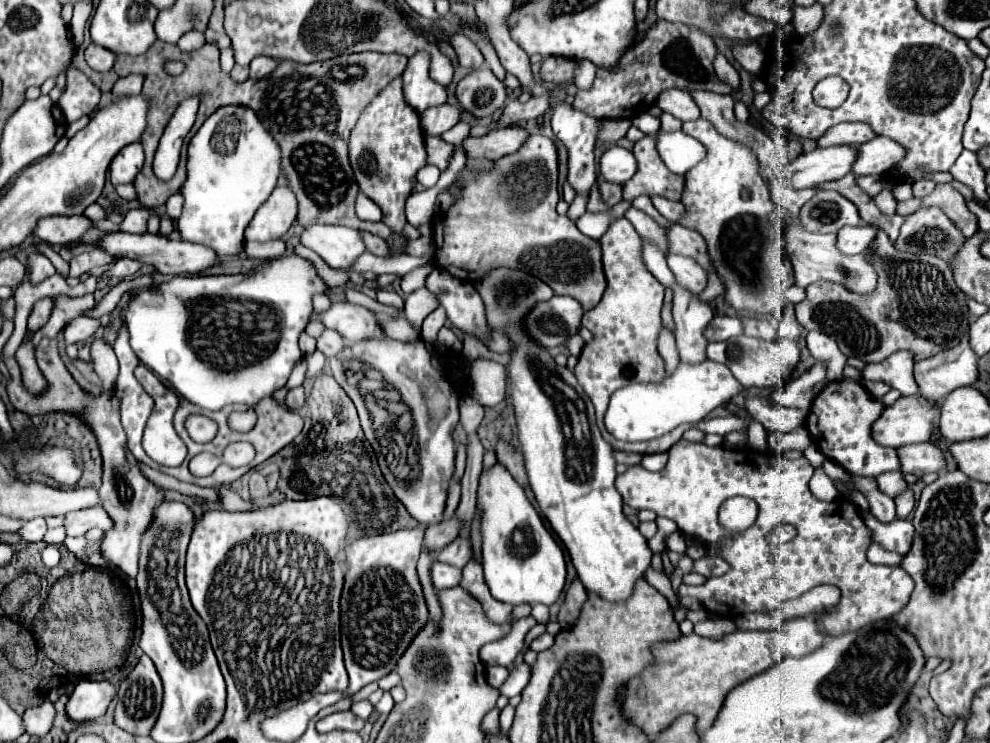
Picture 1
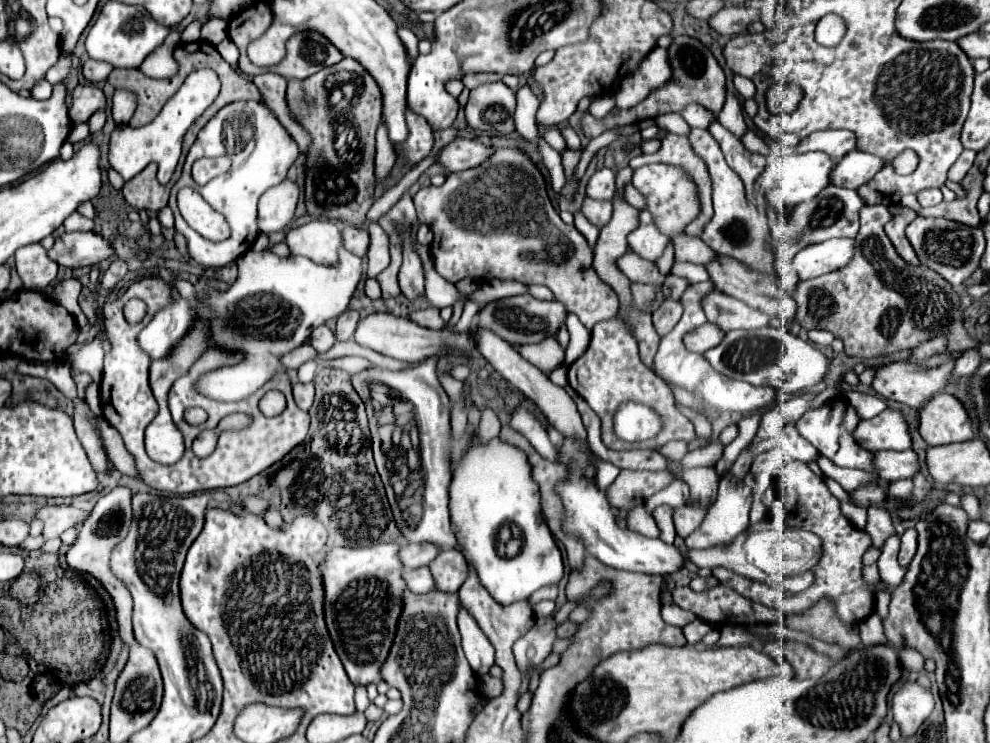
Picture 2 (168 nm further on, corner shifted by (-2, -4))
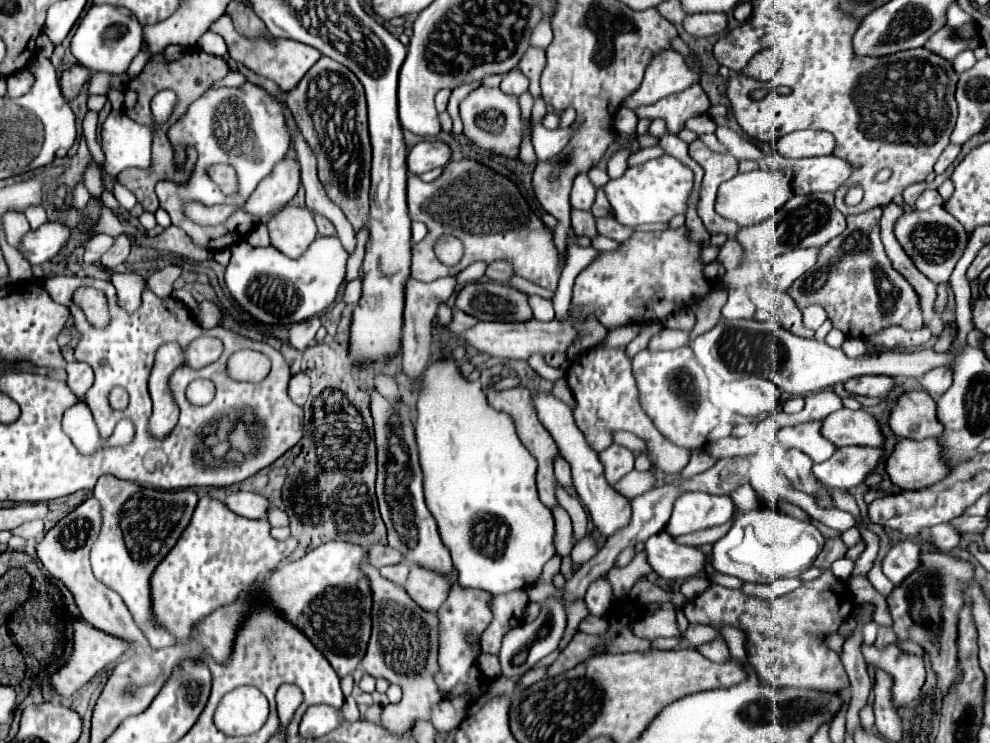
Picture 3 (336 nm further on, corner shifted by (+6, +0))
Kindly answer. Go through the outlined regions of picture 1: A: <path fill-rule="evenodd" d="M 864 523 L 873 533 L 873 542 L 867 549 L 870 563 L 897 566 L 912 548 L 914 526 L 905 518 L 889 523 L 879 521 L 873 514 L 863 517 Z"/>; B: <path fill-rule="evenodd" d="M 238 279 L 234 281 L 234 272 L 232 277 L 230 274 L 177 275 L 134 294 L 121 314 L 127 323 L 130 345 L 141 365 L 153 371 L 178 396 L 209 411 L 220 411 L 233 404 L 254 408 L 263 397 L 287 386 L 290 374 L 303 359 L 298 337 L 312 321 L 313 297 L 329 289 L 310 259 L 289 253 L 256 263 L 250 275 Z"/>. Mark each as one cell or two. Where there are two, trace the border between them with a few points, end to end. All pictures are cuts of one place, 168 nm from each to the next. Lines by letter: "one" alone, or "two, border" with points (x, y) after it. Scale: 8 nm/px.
A: two, border (873, 542), (875, 541), (884, 548), (902, 556)
B: one

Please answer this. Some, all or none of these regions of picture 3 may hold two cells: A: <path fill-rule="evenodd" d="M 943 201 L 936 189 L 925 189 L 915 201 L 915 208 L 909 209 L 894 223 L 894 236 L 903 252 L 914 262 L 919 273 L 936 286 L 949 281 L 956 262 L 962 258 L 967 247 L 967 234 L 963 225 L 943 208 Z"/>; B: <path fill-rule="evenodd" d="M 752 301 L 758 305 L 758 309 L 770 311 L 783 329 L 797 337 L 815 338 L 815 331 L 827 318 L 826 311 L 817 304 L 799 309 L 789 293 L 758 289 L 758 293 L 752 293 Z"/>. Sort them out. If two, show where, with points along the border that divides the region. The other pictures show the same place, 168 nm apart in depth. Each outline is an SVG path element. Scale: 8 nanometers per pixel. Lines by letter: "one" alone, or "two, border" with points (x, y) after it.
A: two, border (942, 206), (934, 205), (926, 209), (914, 209)
B: two, border (801, 309), (802, 323), (814, 331)

